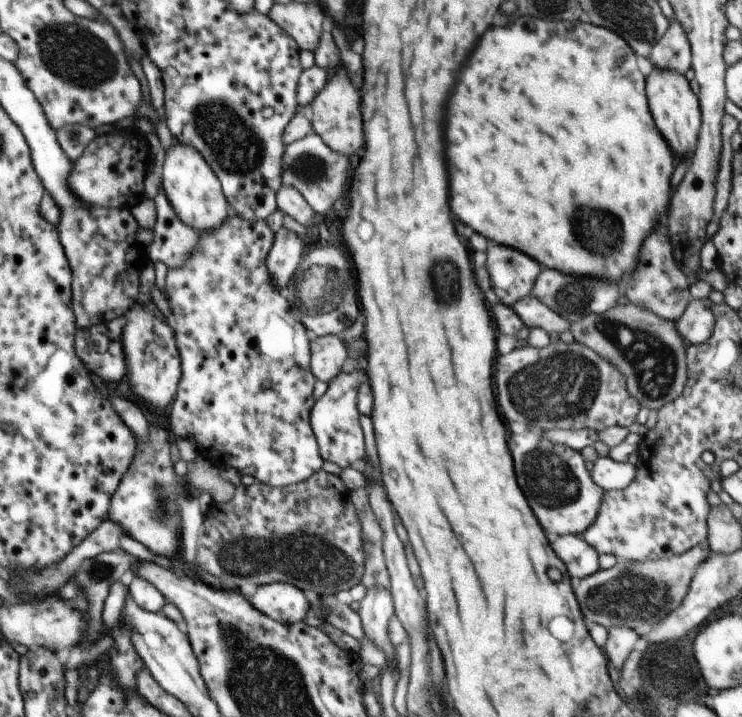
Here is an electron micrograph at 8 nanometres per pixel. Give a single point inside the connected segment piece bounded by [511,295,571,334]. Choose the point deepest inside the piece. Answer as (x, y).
(533, 313)

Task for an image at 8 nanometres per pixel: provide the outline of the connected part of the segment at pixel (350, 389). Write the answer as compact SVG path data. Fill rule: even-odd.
M354 370L350 374L340 372L328 382L328 389L315 404L309 415L309 424L316 438L319 454L323 461L336 463L341 469L346 469L365 458L363 431L360 426L360 414L357 410L359 387L362 384L364 372Z

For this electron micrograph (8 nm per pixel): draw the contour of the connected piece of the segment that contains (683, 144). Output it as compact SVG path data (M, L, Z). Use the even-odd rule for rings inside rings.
M654 69L646 78L645 90L649 110L659 134L671 149L676 162L692 160L701 130L701 111L699 99L690 88L684 75Z

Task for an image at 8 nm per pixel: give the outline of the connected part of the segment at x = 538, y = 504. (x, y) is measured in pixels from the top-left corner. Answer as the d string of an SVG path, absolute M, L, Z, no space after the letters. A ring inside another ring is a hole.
M534 430L526 434L512 434L508 440L508 448L514 458L514 474L518 486L522 488L522 492L526 492L526 500L530 500L530 508L534 510L538 522L542 524L548 536L560 537L566 534L580 536L597 520L604 491L592 480L580 451L546 441L540 436L540 432Z

